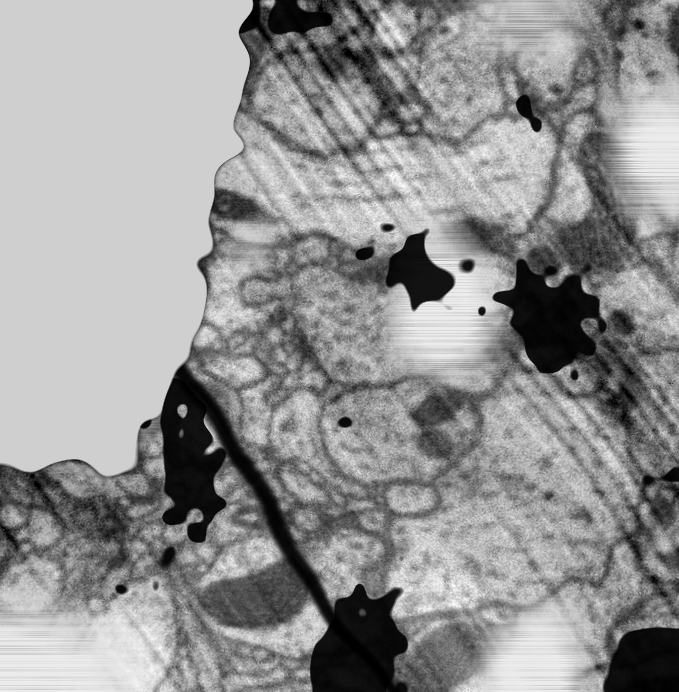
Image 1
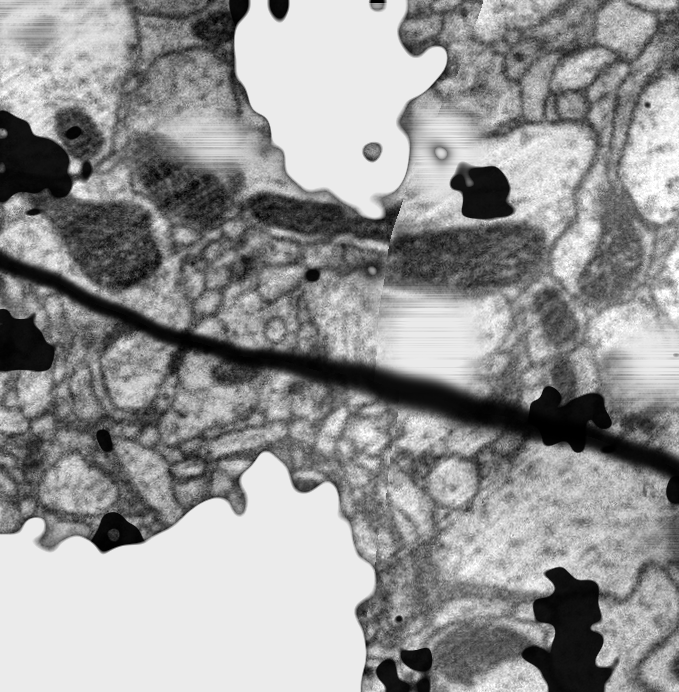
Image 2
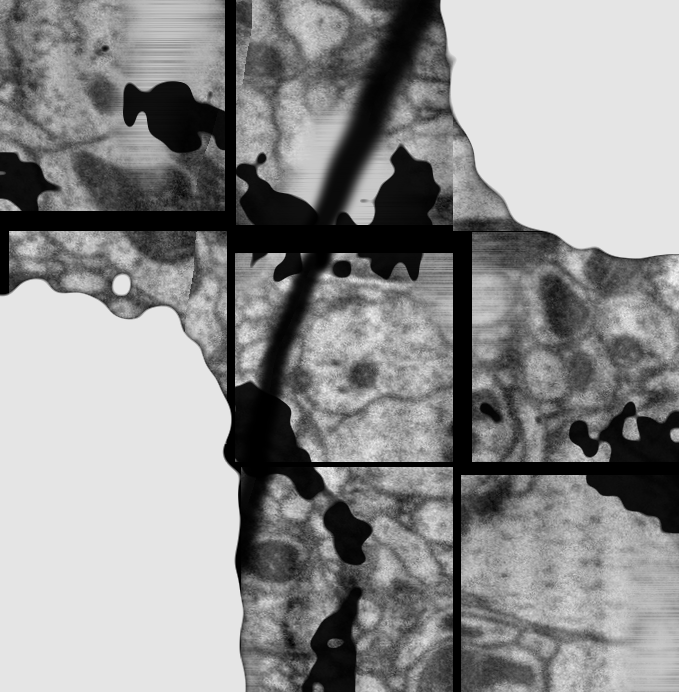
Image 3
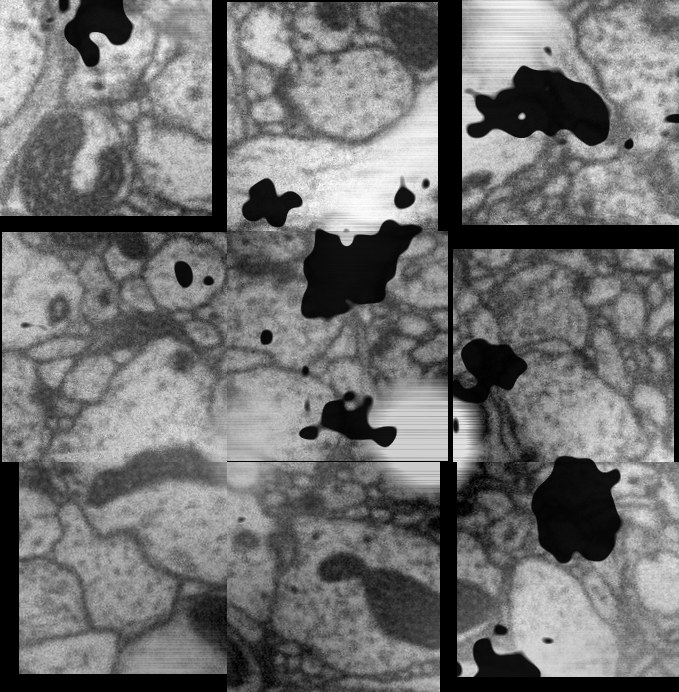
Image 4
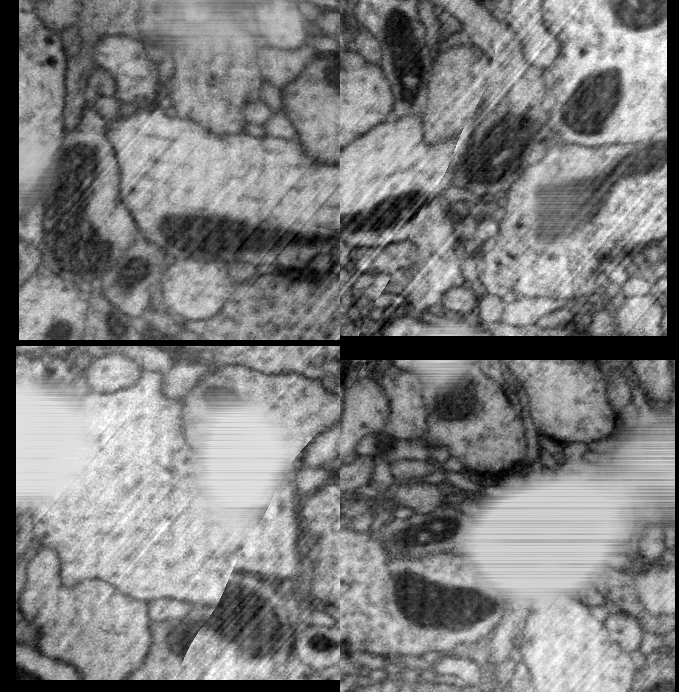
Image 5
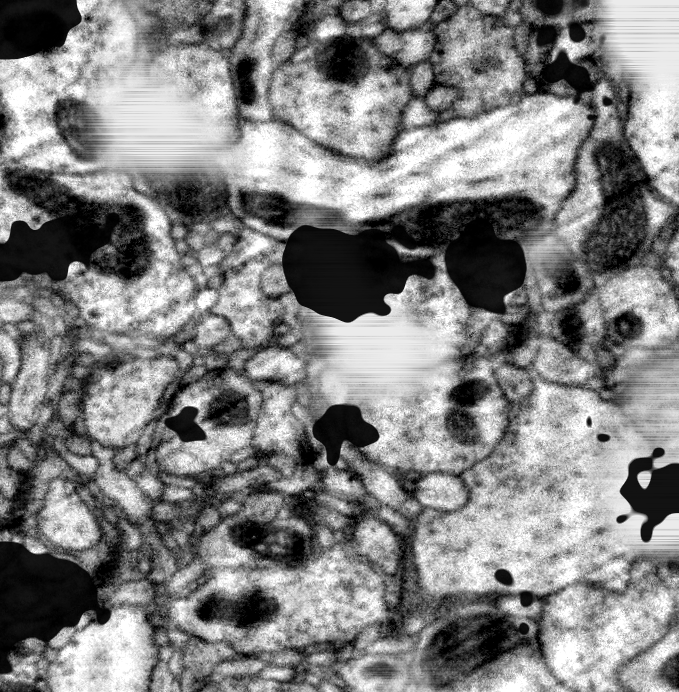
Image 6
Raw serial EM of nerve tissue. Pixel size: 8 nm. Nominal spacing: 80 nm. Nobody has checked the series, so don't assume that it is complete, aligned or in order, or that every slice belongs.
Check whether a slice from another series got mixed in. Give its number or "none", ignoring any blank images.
none

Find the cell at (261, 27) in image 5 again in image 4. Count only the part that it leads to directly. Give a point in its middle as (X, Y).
(264, 34)

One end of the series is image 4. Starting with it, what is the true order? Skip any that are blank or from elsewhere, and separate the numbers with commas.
4, 1, 5, 6, 2, 3

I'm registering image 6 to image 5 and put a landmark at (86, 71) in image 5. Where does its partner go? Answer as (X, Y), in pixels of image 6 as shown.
(601, 60)

